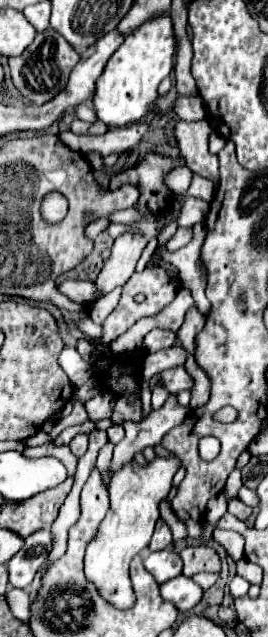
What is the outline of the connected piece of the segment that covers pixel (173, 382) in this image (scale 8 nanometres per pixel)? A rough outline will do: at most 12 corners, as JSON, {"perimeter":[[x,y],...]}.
{"perimeter":[[183,366],[153,376],[151,388],[163,378],[169,392],[191,390],[193,378]]}

